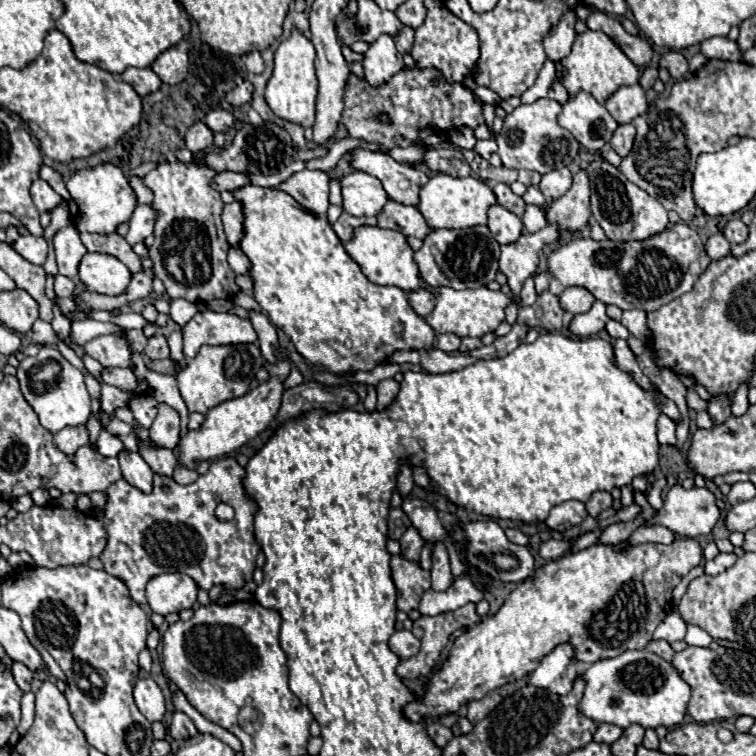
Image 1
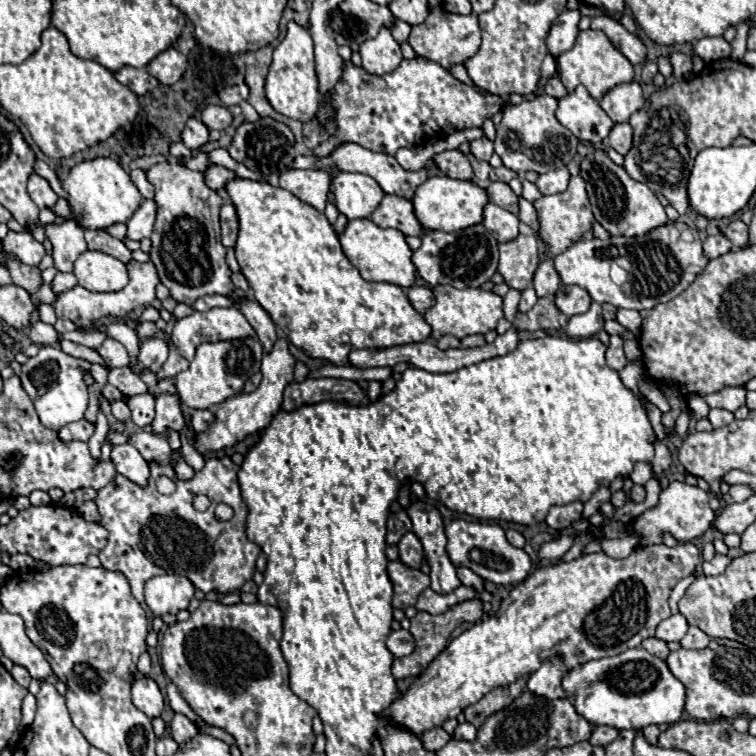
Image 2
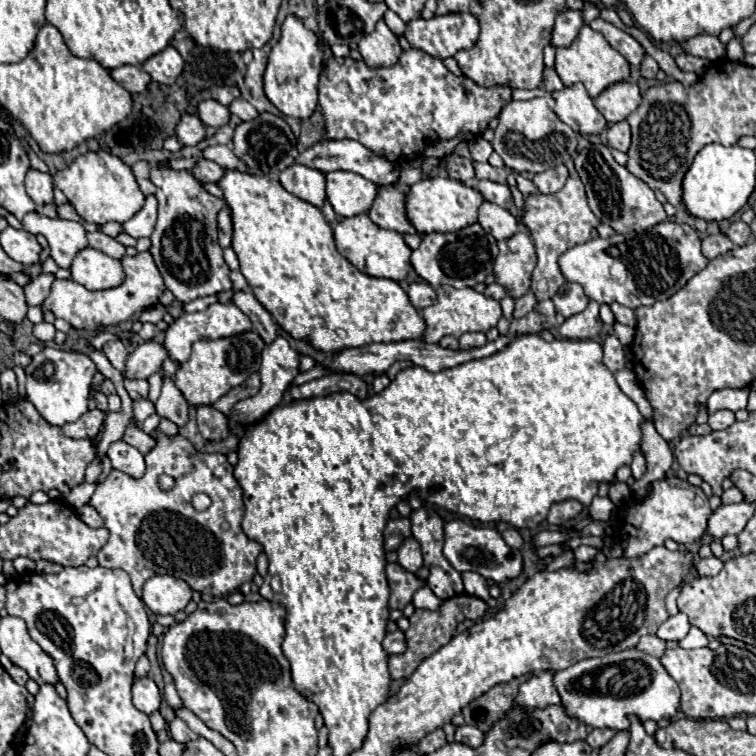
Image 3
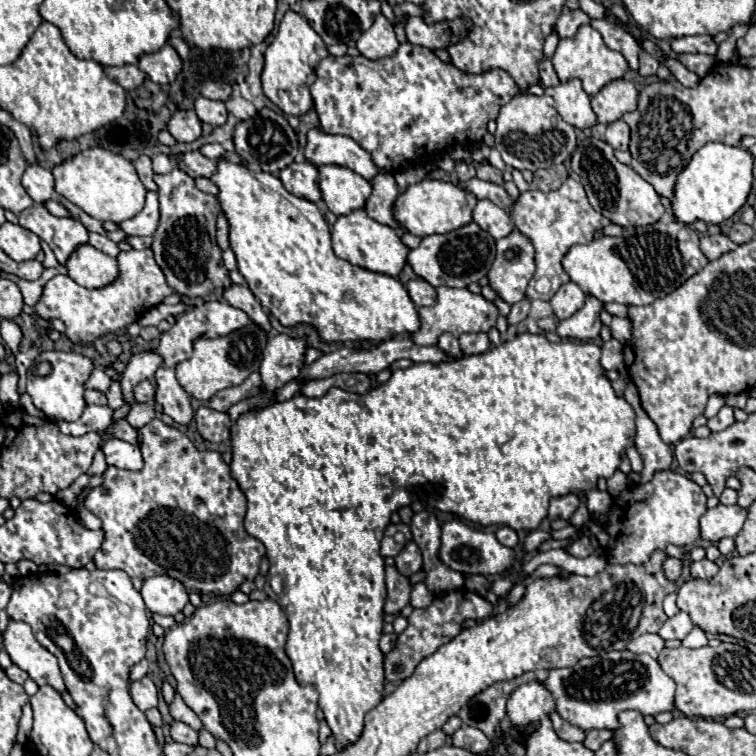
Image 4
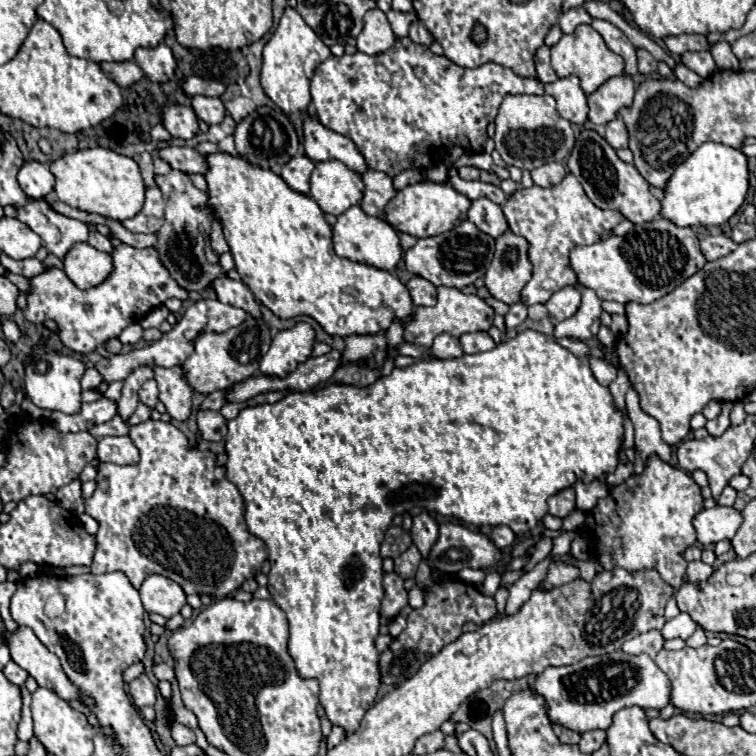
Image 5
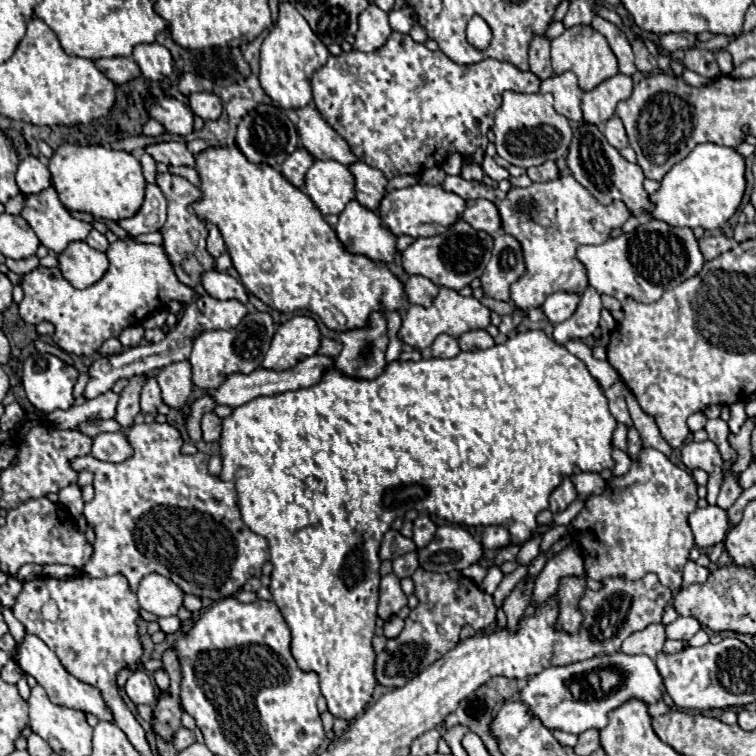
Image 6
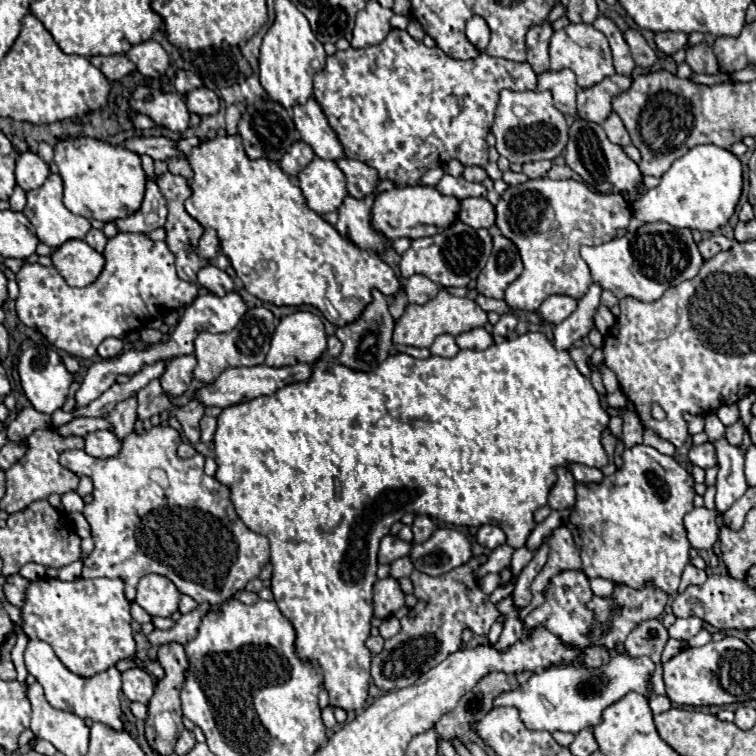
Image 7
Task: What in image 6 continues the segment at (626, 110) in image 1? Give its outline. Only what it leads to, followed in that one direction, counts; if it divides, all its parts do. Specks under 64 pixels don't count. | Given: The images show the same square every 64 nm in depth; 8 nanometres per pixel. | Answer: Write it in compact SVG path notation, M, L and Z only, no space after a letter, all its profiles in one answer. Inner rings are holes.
M616 74L608 80L604 80L600 86L596 86L590 92L584 92L582 96L582 112L584 120L590 124L604 124L608 122L614 112L616 104L622 100L628 100L632 96L632 78L624 74Z

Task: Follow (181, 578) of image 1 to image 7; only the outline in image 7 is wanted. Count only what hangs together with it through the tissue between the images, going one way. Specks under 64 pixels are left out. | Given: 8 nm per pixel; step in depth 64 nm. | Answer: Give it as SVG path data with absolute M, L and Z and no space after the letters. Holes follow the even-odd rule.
M148 574L138 582L136 590L136 602L150 616L172 616L178 610L182 594L166 576Z

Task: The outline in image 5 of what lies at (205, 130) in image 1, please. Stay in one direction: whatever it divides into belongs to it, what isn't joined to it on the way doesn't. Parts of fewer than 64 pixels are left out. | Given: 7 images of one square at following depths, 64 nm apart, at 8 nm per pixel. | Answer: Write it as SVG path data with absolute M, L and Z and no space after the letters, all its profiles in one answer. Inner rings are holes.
M178 104L166 106L162 114L162 124L172 134L172 138L190 140L198 134L198 118L194 110L188 106L178 106Z

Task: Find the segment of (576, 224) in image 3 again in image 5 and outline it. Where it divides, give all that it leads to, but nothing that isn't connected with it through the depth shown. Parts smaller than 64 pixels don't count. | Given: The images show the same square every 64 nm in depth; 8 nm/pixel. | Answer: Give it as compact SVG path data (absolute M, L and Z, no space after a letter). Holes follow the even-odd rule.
M568 174L560 184L552 188L522 188L510 196L510 200L502 206L504 216L508 220L508 226L514 234L520 234L528 240L530 250L528 258L534 266L530 282L522 290L522 302L526 306L536 302L546 302L556 290L564 286L576 284L576 276L568 266L568 254L578 244L592 244L600 240L600 236L608 230L612 230L618 222L622 222L622 216L610 210L598 210L586 196L580 182ZM542 280L554 280L554 290L542 290Z

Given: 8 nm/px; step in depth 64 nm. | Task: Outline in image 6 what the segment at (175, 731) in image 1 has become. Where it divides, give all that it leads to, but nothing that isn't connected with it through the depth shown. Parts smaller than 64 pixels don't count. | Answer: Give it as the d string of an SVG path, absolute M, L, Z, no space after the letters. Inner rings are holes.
M184 726L174 734L174 746L176 746L176 750L184 750L184 748L188 748L194 742L196 742L194 732L188 730L188 728L184 728Z

